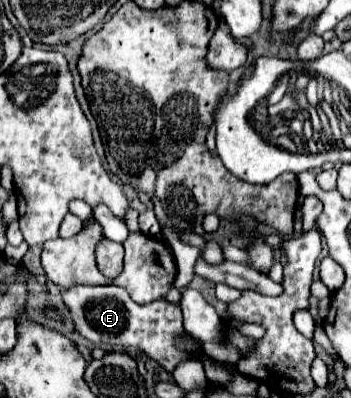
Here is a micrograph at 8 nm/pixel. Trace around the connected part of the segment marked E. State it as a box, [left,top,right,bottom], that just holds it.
[63,286,189,372]

